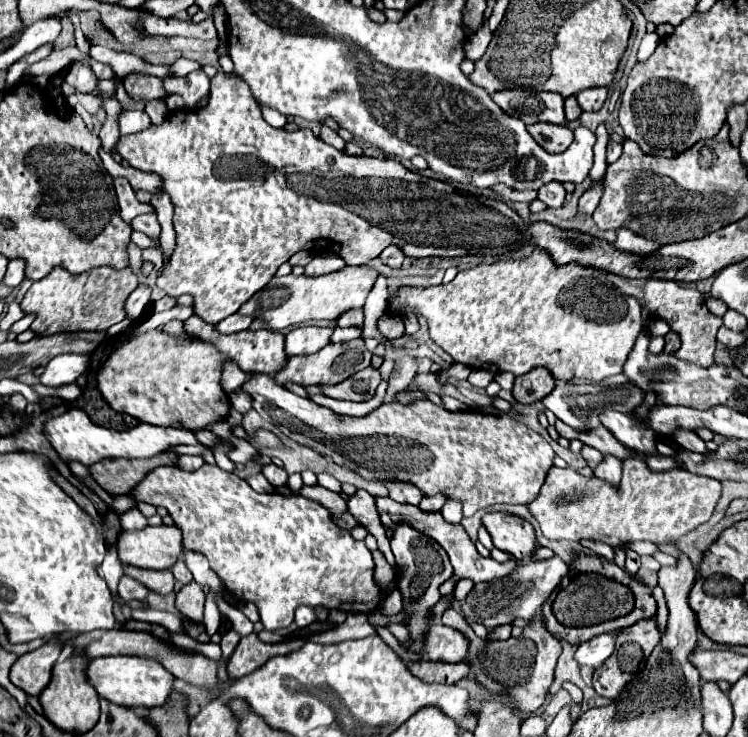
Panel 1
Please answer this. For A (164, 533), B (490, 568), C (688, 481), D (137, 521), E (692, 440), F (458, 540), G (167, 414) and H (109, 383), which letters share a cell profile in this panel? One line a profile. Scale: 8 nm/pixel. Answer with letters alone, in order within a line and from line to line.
A
B F
C
D
E
G H

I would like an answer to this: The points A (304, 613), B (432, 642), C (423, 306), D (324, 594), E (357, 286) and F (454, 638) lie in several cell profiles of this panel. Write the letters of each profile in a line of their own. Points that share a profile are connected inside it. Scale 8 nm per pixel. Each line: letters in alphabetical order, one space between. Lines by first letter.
A
B F
C
D
E

